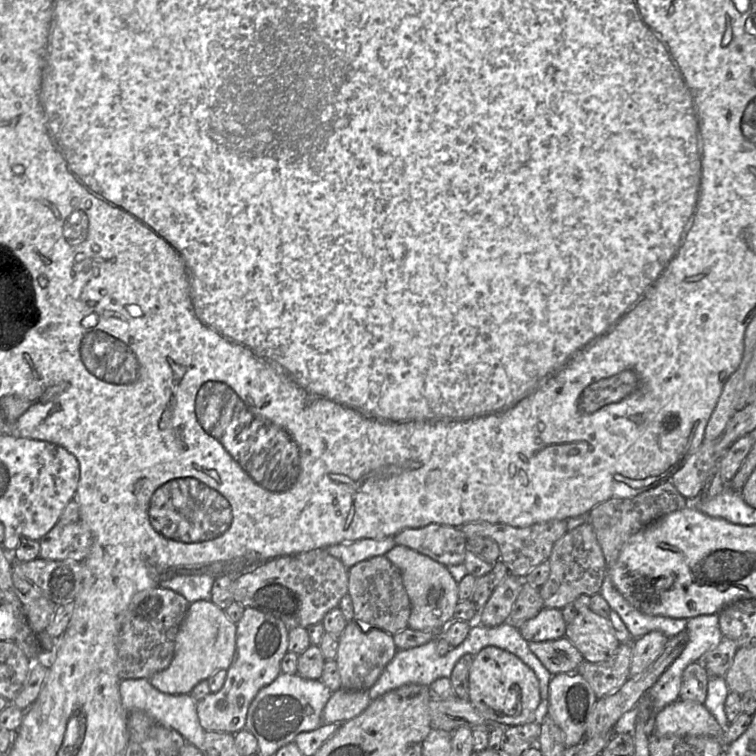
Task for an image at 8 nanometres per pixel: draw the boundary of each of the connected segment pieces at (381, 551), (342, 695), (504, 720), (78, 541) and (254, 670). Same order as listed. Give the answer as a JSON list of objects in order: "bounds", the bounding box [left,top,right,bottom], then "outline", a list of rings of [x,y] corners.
[{"bounds":[324,536,396,569],"outline":[[[389,536],[386,538],[362,538],[331,545],[324,550],[349,569],[363,560],[385,555],[394,546],[396,546],[394,537]]]},{"bounds":[322,688,372,724],"outline":[[[341,688],[332,693],[322,711],[324,724],[344,723],[360,715],[372,702],[368,690]]]},{"bounds":[469,646,541,726],"outline":[[[487,646],[473,657],[469,670],[469,702],[489,721],[505,726],[530,723],[535,721],[541,702],[539,681],[533,670],[517,656]]]},{"bounds":[39,521,93,562],"outline":[[[81,521],[72,524],[57,523],[39,542],[40,558],[83,562],[93,545],[93,535]]]},{"bounds":[196,607,289,734],"outline":[[[246,607],[236,626],[236,649],[223,687],[216,693],[210,692],[196,704],[199,722],[205,732],[236,734],[243,730],[251,702],[263,687],[279,676],[281,661],[288,652],[289,629],[281,620]]]}]

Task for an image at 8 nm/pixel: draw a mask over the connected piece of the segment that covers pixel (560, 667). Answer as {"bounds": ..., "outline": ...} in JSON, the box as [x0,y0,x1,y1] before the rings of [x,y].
{"bounds":[528,637,584,676],"outline":[[[566,637],[542,642],[528,642],[529,649],[553,676],[576,672],[584,657]]]}

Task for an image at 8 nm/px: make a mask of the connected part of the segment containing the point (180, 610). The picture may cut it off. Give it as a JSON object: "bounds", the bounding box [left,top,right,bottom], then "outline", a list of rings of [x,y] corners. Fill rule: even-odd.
{"bounds":[117,587,189,680],"outline":[[[161,587],[141,591],[132,598],[123,613],[117,638],[117,673],[121,680],[149,680],[170,665],[176,636],[189,605],[181,594]]]}

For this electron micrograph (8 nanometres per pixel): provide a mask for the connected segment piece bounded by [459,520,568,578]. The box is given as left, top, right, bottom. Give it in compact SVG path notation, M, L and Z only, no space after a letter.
M551 520L524 527L507 523L471 521L459 528L467 539L487 537L494 540L500 549L500 560L507 566L509 574L519 578L525 578L530 570L548 560L555 542L568 531L565 520Z

